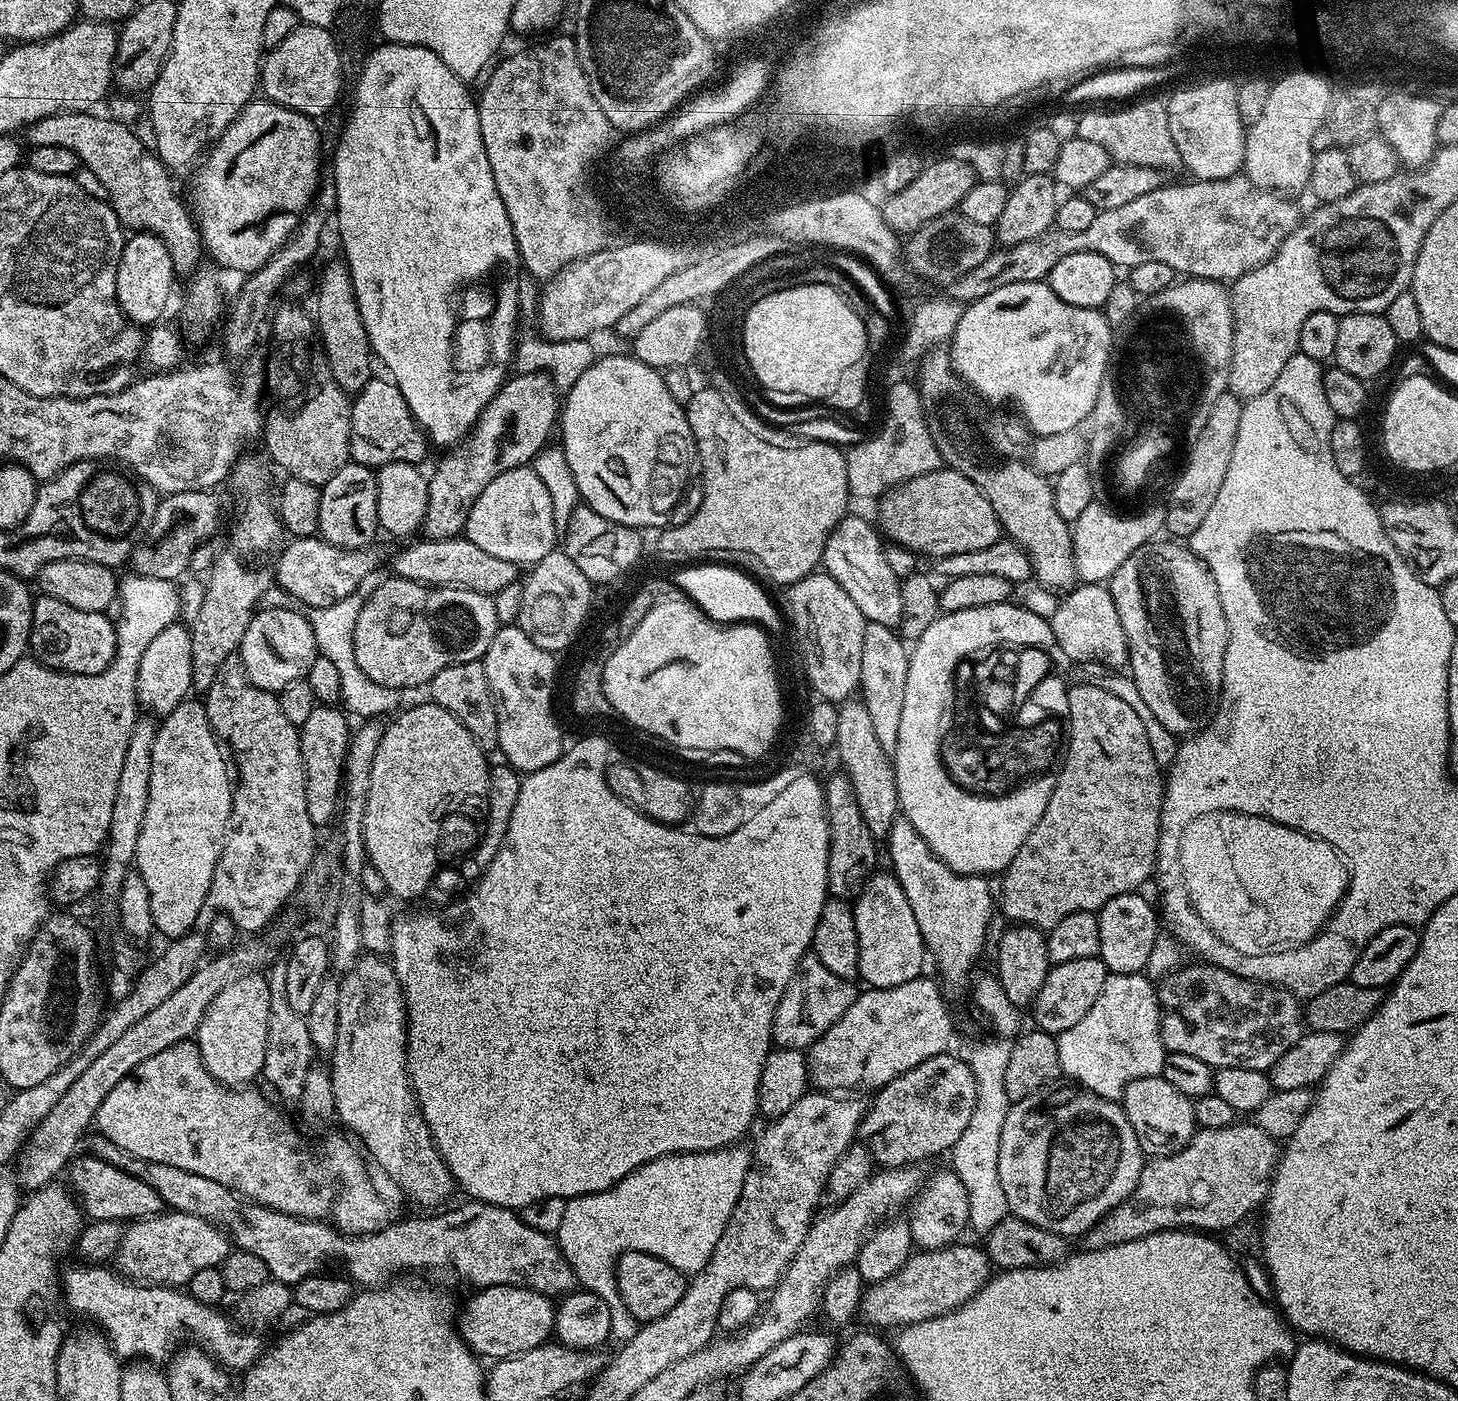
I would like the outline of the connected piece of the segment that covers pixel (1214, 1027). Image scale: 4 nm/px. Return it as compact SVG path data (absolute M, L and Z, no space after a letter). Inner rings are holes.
M1195 963L1190 965L1189 968L1181 966L1176 971L1168 973L1158 984L1158 995L1160 997L1160 1037L1165 1049L1169 1053L1190 1054L1191 1057L1198 1058L1199 1061L1208 1064L1213 1070L1238 1066L1242 1070L1258 1070L1259 1072L1267 1073L1278 1062L1278 1058L1282 1058L1282 1054L1286 1050L1290 1050L1292 1045L1300 1043L1300 1037L1306 1032L1306 1025L1302 1015L1302 1004L1297 997L1290 995L1284 988L1276 988L1273 984L1254 982L1250 978L1238 978L1238 974L1230 974L1230 970L1222 970L1216 964Z

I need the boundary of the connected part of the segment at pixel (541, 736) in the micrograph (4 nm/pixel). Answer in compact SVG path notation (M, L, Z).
M500 626L482 661L492 697L496 699L499 755L504 755L501 757L521 774L550 766L566 748L560 737L560 724L552 713L556 660L553 653L542 650L542 646L534 646L518 626Z

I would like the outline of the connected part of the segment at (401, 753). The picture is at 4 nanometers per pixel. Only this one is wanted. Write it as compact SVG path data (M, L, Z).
M431 702L406 708L395 717L397 720L392 725L384 728L378 742L374 770L370 770L370 794L366 798L364 819L367 863L382 874L388 892L400 900L422 895L437 879L438 874L432 871L432 840L436 840L436 820L440 820L440 812L461 808L465 814L472 814L487 809L490 767L490 760L484 757L487 756L485 749L472 737L470 730L450 714L450 710L442 710L442 706Z

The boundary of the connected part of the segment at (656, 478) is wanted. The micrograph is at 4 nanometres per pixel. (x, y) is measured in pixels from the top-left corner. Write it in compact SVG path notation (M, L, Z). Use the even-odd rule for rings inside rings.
M634 354L628 356L604 356L596 358L592 365L569 389L562 398L558 413L558 436L560 432L559 447L563 448L566 454L566 462L570 462L570 474L574 474L574 482L580 491L580 499L589 508L593 508L602 518L610 518L610 522L618 522L627 528L645 530L644 528L656 528L669 523L668 515L676 508L680 495L684 492L684 483L688 480L688 467L693 467L697 459L696 439L690 430L690 422L685 405L677 402L666 390L666 382L663 375L657 369L652 368L646 362L642 362Z

